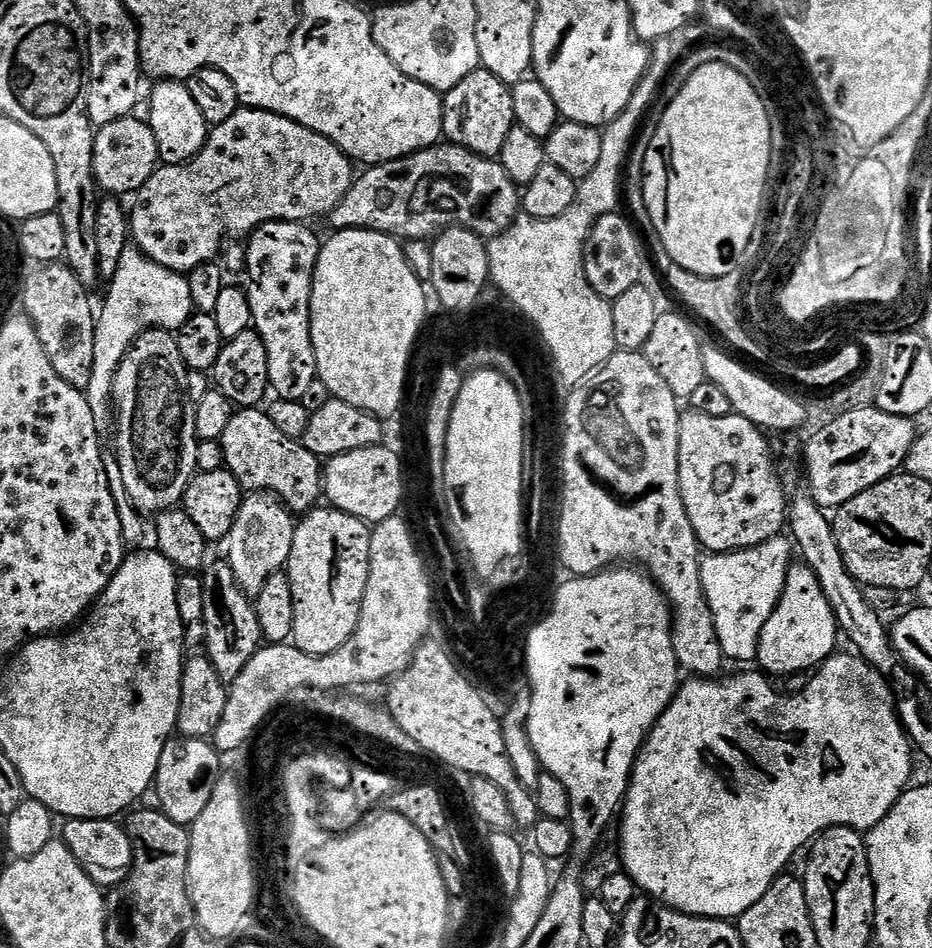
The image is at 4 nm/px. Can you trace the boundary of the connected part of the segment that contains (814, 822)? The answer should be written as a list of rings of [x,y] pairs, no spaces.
[[[840,655],[829,656],[815,669],[811,677],[813,680],[809,679],[801,692],[788,695],[779,691],[744,692],[744,680],[740,676],[688,678],[681,683],[676,689],[676,697],[658,718],[640,749],[640,755],[636,757],[636,765],[632,767],[632,781],[628,783],[628,793],[624,795],[622,811],[618,816],[620,860],[624,863],[621,865],[641,893],[675,908],[677,912],[684,912],[687,916],[705,916],[711,920],[732,922],[750,910],[750,906],[754,906],[754,902],[758,902],[766,890],[770,890],[773,882],[787,869],[784,867],[795,858],[796,851],[799,848],[807,849],[820,833],[837,826],[867,830],[878,826],[878,822],[890,814],[901,792],[909,787],[911,781],[908,779],[912,776],[913,743],[890,703],[885,681],[878,678],[873,666],[859,655]]]

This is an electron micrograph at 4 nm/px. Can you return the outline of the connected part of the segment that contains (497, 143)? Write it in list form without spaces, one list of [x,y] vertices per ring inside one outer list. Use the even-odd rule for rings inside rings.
[[[481,66],[466,78],[462,78],[462,82],[454,86],[454,90],[443,93],[442,99],[443,139],[479,156],[499,157],[502,142],[506,142],[506,134],[510,134],[510,130],[516,124],[511,87],[494,78],[494,74],[490,74]]]

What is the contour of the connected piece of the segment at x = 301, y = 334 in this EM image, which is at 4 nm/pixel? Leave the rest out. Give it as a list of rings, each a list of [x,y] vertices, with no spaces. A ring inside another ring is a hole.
[[[275,220],[260,225],[246,240],[246,291],[252,328],[266,342],[268,387],[282,400],[300,400],[318,378],[310,334],[310,298],[322,240],[308,228],[298,220]]]

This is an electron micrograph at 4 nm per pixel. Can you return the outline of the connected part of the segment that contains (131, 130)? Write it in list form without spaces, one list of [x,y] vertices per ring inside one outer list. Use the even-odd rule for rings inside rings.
[[[133,114],[126,118],[118,118],[118,122],[110,122],[110,126],[102,126],[95,133],[94,142],[94,178],[96,187],[101,193],[112,198],[131,197],[139,192],[142,186],[161,167],[158,154],[158,138],[154,138],[154,130],[147,119]]]

